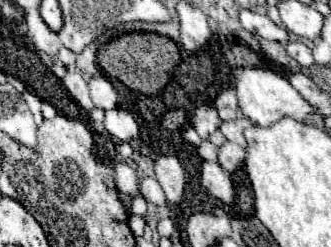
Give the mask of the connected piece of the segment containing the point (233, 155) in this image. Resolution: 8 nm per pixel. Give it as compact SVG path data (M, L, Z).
M225 143L219 147L219 165L227 171L233 173L241 163L245 161L245 149L237 147L235 143Z

